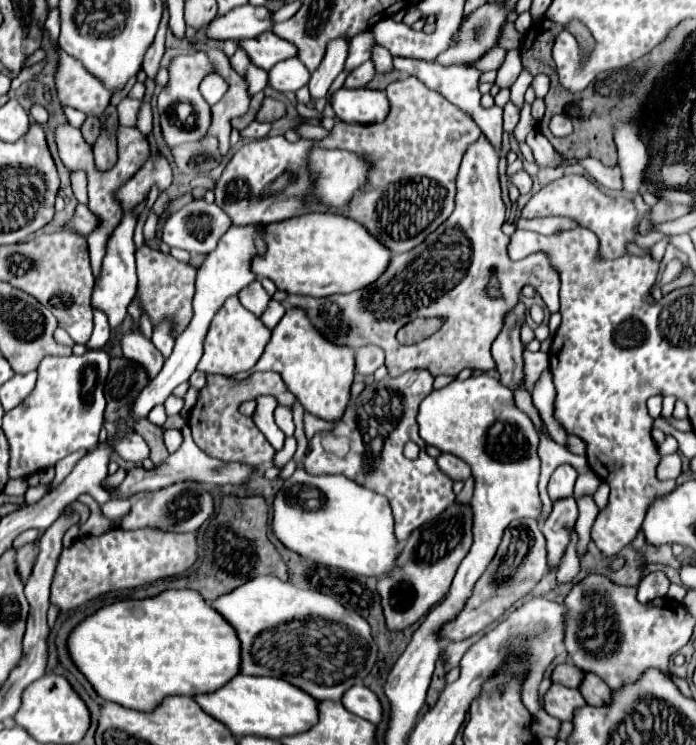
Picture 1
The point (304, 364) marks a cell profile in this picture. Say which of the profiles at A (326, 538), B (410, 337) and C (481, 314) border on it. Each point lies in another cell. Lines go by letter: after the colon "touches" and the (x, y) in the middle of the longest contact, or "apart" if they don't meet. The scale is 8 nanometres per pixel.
A: touches (301, 404)
B: apart
C: touches (320, 331)

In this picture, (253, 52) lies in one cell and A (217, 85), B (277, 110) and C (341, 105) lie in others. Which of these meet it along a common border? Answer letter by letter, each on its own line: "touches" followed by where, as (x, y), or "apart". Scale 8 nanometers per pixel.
A: apart
B: apart
C: apart

